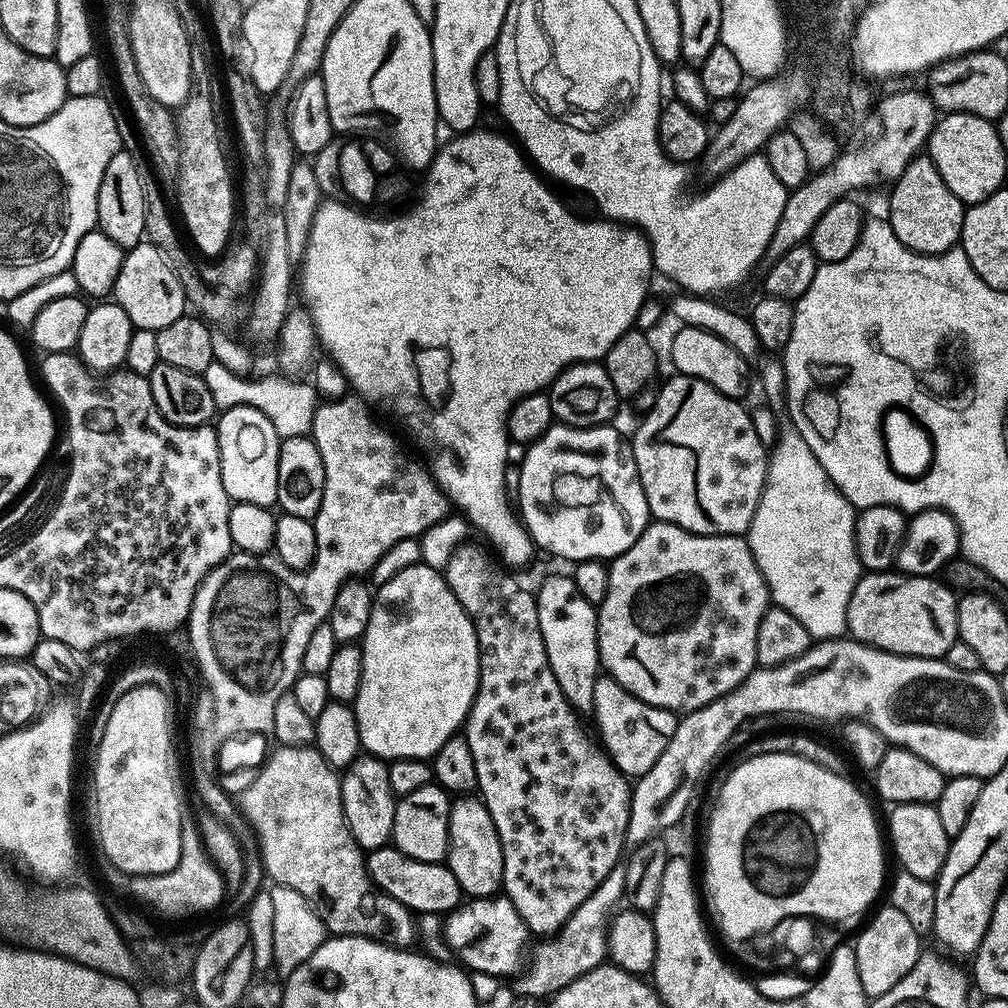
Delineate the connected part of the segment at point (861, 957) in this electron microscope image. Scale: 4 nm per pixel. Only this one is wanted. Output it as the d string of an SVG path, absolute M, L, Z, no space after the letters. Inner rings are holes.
M891 906L883 907L877 907L871 913L872 921L861 930L860 937L854 940L858 978L862 982L862 990L870 998L886 994L886 990L894 990L894 986L898 986L898 982L902 982L902 978L914 970L914 962L918 962L922 955L921 933L910 926L906 914Z

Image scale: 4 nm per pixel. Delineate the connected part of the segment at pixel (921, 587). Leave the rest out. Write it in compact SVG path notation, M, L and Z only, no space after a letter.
M899 570L868 572L861 575L854 594L850 594L848 632L861 644L899 656L943 658L958 638L957 599L957 593L952 593L940 578L905 576Z

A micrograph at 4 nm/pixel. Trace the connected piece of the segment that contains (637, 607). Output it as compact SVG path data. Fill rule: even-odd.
M652 522L644 529L638 542L630 546L630 550L626 550L608 564L608 577L610 586L606 586L606 598L598 605L596 613L600 663L607 675L614 677L626 690L630 690L630 694L642 698L642 702L650 702L650 706L665 708L677 714L693 712L722 698L727 692L733 692L751 672L756 671L758 626L770 607L770 597L766 582L758 570L758 562L754 562L754 554L744 536L699 536L673 524Z

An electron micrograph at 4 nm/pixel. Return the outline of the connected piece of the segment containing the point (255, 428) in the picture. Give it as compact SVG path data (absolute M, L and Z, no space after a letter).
M236 405L223 409L214 427L222 466L222 486L226 486L229 501L272 508L278 498L278 450L281 438L271 425L270 418L252 405Z

